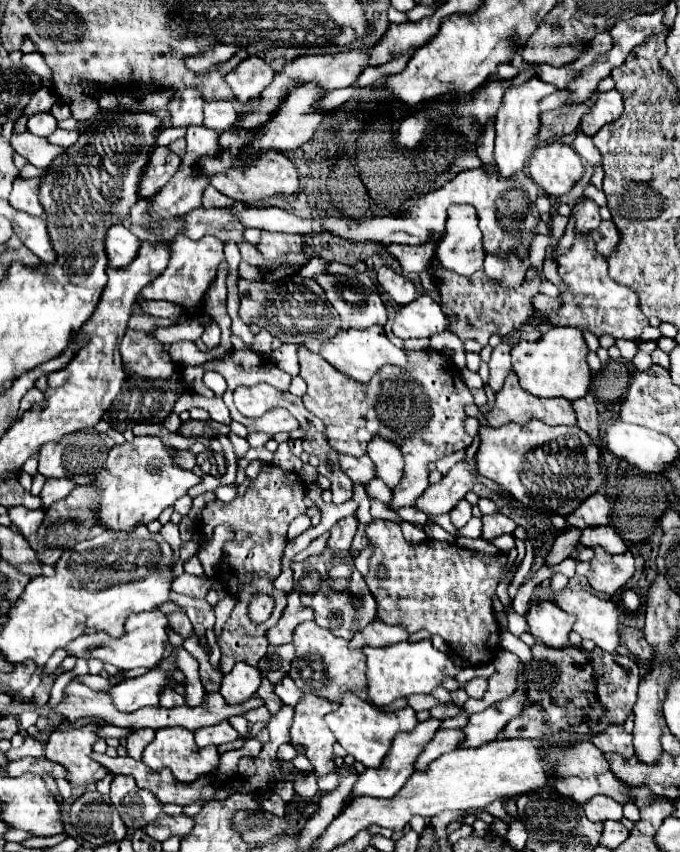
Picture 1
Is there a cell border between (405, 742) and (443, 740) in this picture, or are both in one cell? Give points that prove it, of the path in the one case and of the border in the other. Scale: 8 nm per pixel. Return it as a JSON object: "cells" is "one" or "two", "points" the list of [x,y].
{"cells":"two","points":[[415,771],[415,762],[418,755],[422,752],[423,746],[426,746],[427,742],[430,742],[436,731],[439,730]]}

